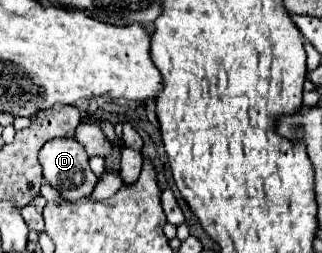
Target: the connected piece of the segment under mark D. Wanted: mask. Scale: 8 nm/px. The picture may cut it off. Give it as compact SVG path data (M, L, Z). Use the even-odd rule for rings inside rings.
M50 139L40 149L38 159L44 169L44 179L58 189L62 199L78 201L94 191L98 177L92 173L88 155L76 139Z

